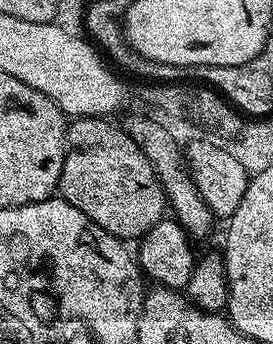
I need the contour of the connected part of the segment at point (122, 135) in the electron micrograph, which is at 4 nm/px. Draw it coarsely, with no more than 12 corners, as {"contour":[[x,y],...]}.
{"contour":[[124,127],[65,129],[60,199],[122,242],[166,219],[151,162]]}

